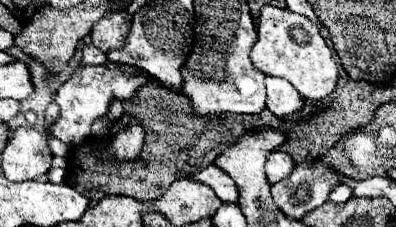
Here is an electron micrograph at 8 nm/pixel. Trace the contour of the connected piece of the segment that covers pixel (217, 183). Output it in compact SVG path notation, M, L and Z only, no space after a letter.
M211 163L205 171L199 171L197 175L178 175L177 179L193 179L193 181L205 183L205 185L209 185L221 197L221 201L229 201L229 203L237 201L237 185L215 163Z

